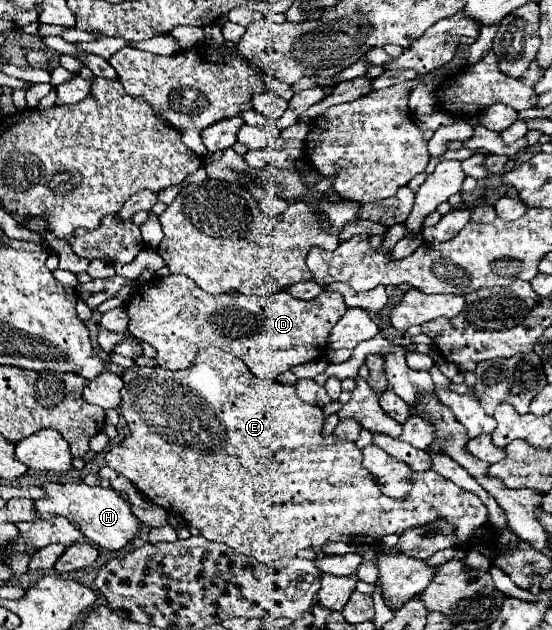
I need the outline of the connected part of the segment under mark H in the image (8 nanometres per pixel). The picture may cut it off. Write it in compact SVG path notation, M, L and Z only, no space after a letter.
M44 483L44 489L46 497L36 501L36 509L42 519L52 515L64 515L70 521L76 521L76 525L90 541L108 551L118 551L140 535L142 523L132 513L132 505L122 499L114 489L90 487L86 483Z

